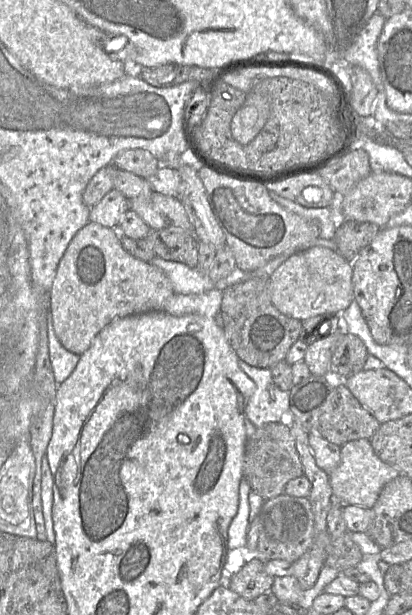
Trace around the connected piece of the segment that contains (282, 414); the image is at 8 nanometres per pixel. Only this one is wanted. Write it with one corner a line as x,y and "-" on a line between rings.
239,359
239,367
256,384
256,390
246,405
246,416
253,426
261,427
271,422
291,425
289,391
281,390
273,381
270,369
250,366

